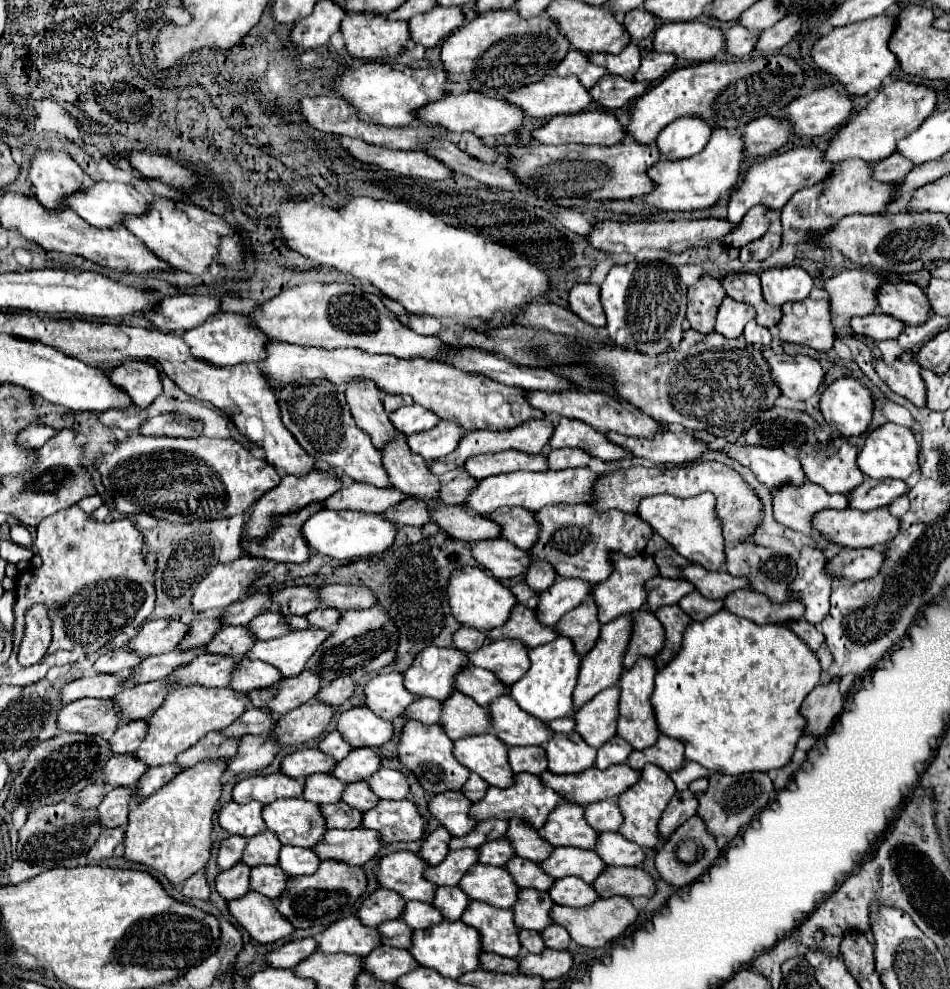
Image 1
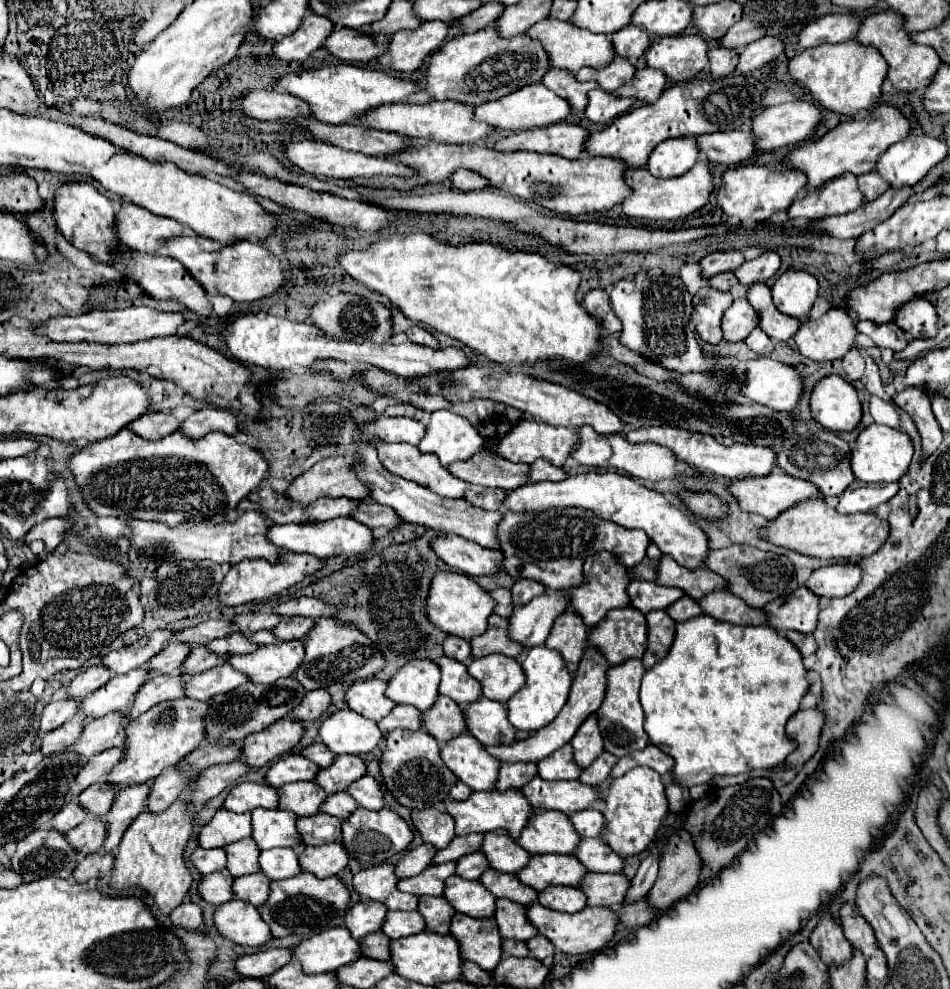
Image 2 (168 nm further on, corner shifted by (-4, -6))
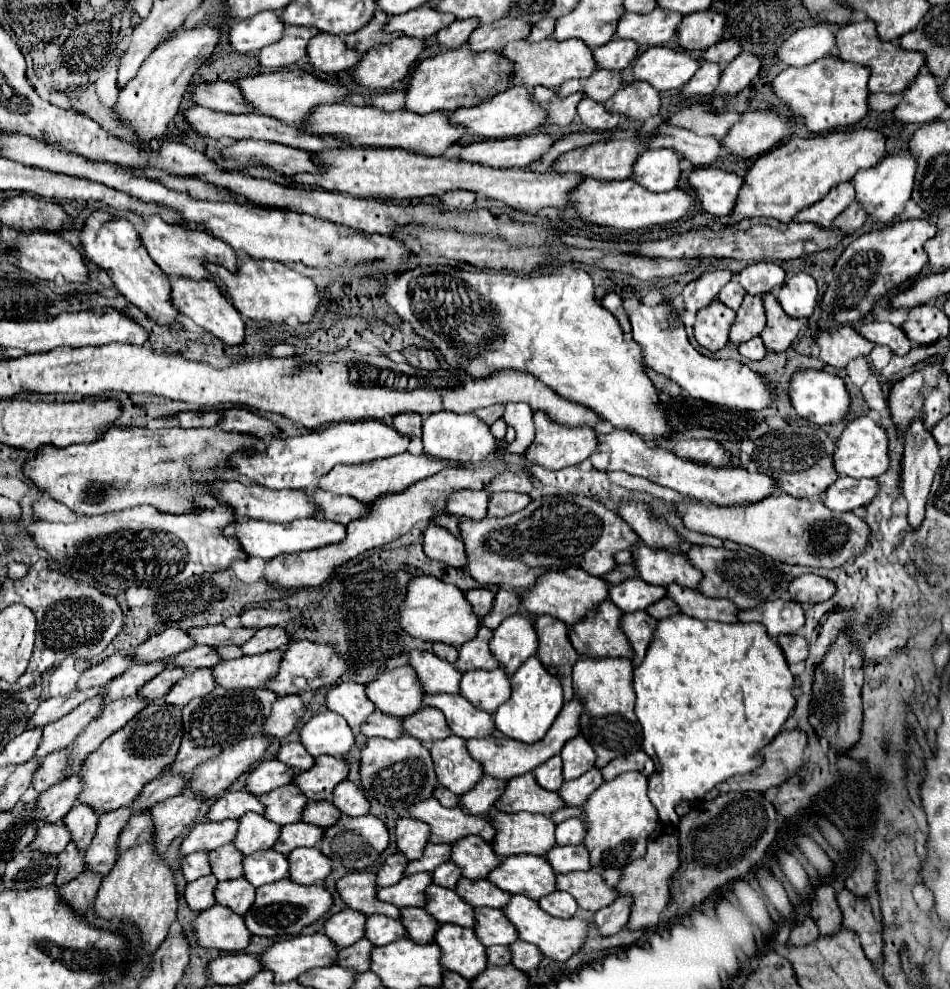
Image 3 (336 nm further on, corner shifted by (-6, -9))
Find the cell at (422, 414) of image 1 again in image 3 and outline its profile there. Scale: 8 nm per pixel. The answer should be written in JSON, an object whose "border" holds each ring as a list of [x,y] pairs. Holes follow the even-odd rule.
{"border":[[[344,421],[330,425],[320,433],[306,433],[272,441],[264,453],[236,453],[232,455],[228,465],[234,467],[240,477],[254,479],[256,483],[270,489],[304,489],[316,485],[316,481],[338,463],[356,465],[392,457],[398,453],[406,453],[408,445],[408,437],[402,437],[402,433],[398,433],[392,425],[386,425],[382,421]]]}

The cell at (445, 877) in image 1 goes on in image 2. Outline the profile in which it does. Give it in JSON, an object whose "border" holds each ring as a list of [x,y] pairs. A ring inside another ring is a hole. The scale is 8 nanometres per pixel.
{"border":[[[454,862],[428,866],[424,872],[404,878],[398,882],[400,892],[408,892],[414,896],[442,896],[444,892],[444,880],[454,874]]]}

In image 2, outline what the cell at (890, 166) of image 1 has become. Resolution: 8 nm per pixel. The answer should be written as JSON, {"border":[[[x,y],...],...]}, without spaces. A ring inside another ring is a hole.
{"border":[[[872,172],[858,176],[858,188],[864,194],[866,202],[876,200],[878,196],[882,196],[888,190],[888,186],[884,186],[884,182],[880,182],[880,178],[876,178],[876,174]]]}

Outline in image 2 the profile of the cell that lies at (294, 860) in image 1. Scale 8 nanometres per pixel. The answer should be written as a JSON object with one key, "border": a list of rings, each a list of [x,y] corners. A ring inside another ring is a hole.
{"border":[[[292,848],[262,850],[258,856],[258,864],[260,864],[260,872],[270,880],[284,880],[302,872],[296,850]]]}

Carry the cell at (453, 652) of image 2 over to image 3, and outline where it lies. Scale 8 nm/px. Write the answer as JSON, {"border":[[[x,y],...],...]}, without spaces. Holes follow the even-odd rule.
{"border":[[[434,643],[434,645],[432,645],[432,651],[434,651],[438,657],[442,657],[444,661],[448,661],[448,663],[454,663],[454,661],[458,659],[458,649],[452,647],[452,645],[446,645],[446,643]]]}

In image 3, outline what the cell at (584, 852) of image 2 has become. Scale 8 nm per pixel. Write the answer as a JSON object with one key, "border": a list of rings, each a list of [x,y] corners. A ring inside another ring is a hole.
{"border":[[[556,845],[552,851],[546,853],[548,863],[558,873],[572,873],[572,871],[590,871],[590,855],[584,845]]]}

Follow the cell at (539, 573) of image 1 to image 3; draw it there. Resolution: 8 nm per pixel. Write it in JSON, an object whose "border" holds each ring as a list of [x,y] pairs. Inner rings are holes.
{"border":[[[500,589],[496,593],[496,601],[494,601],[494,609],[488,617],[482,619],[482,623],[488,627],[488,629],[496,629],[508,615],[516,613],[520,609],[520,593],[518,591],[506,591],[506,589]]]}

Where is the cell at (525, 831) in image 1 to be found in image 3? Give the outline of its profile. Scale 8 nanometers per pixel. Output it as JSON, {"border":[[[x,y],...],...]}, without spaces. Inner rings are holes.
{"border":[[[464,837],[452,843],[452,861],[462,869],[462,875],[468,879],[486,879],[490,869],[496,869],[502,863],[502,857],[496,855],[494,847],[482,837]]]}

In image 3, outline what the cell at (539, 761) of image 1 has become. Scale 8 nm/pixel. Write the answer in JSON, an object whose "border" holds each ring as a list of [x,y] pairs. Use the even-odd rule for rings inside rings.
{"border":[[[482,777],[478,785],[460,797],[460,807],[474,815],[484,815],[504,793],[508,781],[496,781],[496,777]]]}

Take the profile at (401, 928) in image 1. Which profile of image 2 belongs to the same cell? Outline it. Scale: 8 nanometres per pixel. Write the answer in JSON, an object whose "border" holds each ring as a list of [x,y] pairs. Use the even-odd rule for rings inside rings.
{"border":[[[372,932],[360,940],[360,952],[374,960],[388,960],[388,946],[390,940],[384,938],[382,932]]]}

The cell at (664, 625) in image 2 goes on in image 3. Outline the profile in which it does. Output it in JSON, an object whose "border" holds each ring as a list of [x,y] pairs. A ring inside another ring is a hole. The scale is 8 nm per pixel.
{"border":[[[634,611],[634,613],[624,613],[622,617],[622,629],[628,635],[628,641],[634,649],[634,667],[642,663],[642,657],[646,655],[646,649],[654,637],[654,629],[658,627],[658,619],[650,617],[646,611]]]}

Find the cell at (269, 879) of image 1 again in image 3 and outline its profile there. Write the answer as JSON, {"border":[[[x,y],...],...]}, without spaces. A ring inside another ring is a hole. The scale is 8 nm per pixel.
{"border":[[[244,877],[232,879],[232,881],[220,881],[216,889],[216,901],[220,905],[230,907],[234,913],[244,915],[246,909],[254,903],[254,885],[250,885]]]}

